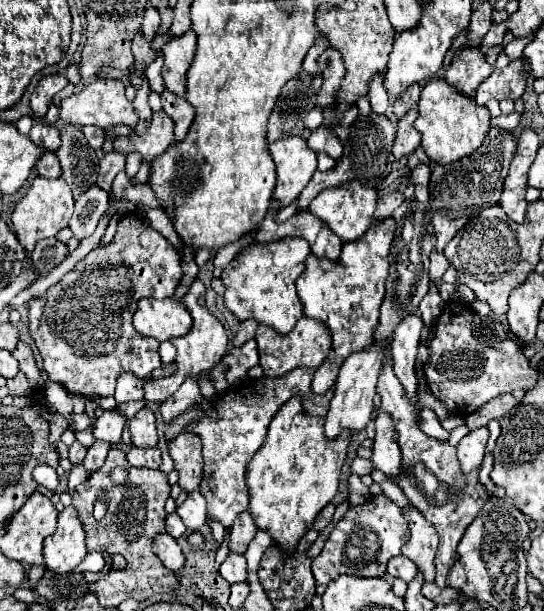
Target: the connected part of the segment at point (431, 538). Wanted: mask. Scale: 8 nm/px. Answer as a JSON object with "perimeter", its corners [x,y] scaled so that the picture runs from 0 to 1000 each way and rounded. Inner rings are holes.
{"perimeter":[[[759,825],[737,831],[737,838],[752,854],[752,867],[756,867],[756,881],[741,894],[741,907],[767,923],[767,930],[781,939],[781,949],[796,949],[800,946],[796,913],[803,903],[807,874],[800,861],[792,861],[792,854]]]}

